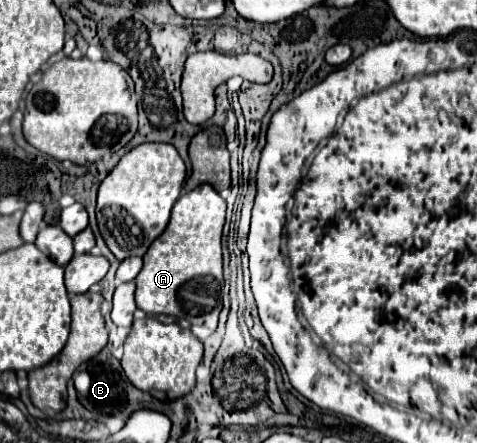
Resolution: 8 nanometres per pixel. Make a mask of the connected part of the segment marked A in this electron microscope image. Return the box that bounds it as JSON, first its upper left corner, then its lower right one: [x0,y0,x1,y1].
[136,183,226,329]

